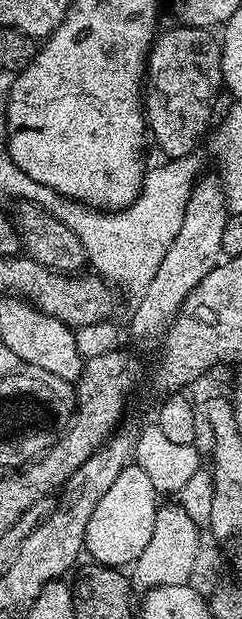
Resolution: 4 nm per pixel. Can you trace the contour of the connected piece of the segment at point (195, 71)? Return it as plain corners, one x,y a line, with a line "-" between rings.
175,28
165,33
163,30
152,42
146,70
146,92
142,97
147,132
168,159
191,158
200,140
209,136
213,124
212,108
224,85
220,62
221,42
217,38
215,41
207,29

